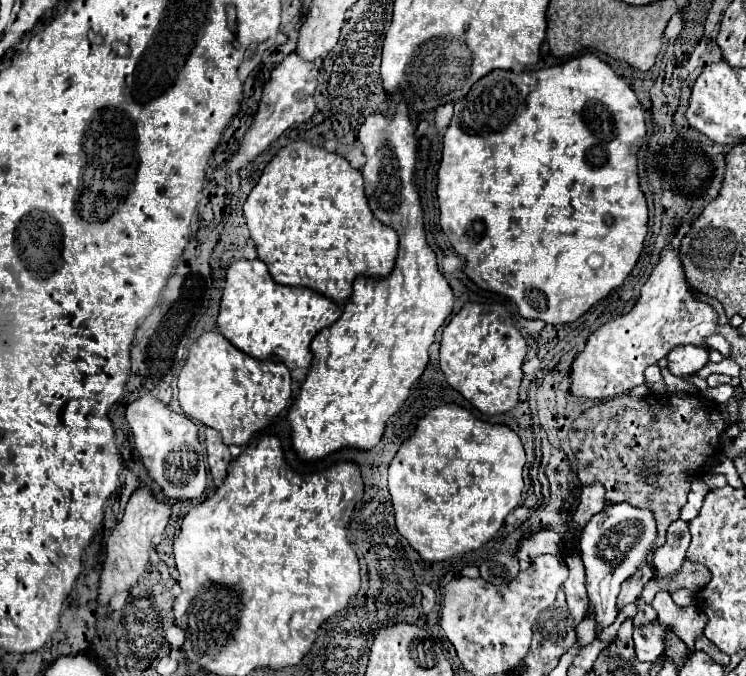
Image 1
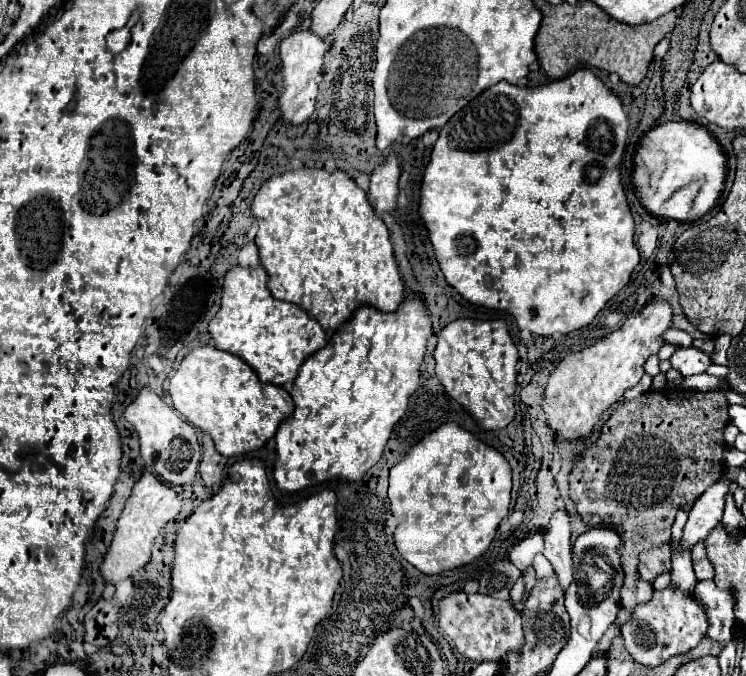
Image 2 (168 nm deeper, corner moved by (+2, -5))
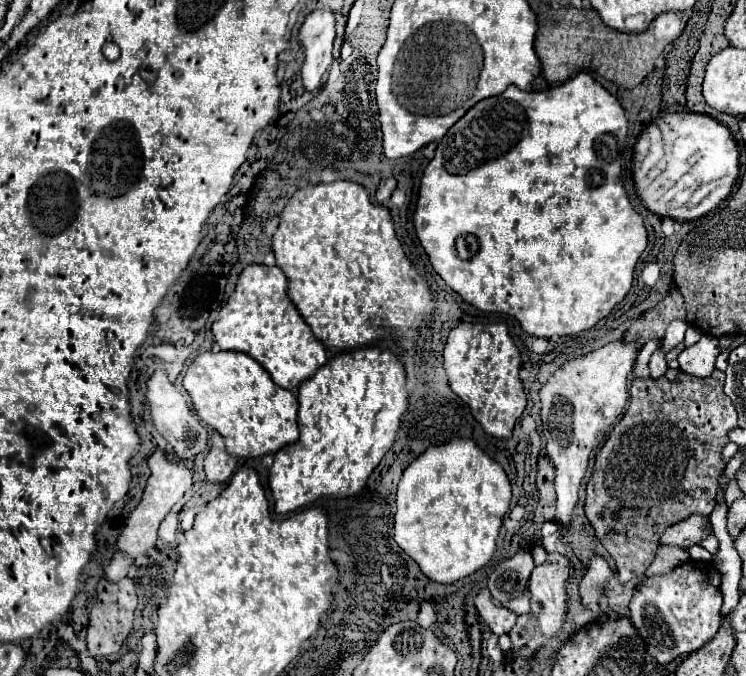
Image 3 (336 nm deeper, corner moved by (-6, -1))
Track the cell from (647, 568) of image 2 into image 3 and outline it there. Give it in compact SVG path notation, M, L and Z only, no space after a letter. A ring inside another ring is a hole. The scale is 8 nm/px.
M691 515L689 519L671 525L663 535L659 545L669 545L669 547L679 547L679 549L689 549L691 545L699 543L707 533L711 533L711 525L707 517Z

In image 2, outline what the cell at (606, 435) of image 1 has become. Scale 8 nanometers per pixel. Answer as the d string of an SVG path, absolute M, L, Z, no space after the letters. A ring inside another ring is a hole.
M721 377L719 389L715 391L687 391L687 389L649 389L637 399L625 401L601 429L597 441L593 441L575 461L571 471L571 499L577 513L587 527L611 527L621 535L623 545L619 547L621 567L625 571L621 593L621 605L633 611L639 603L651 599L653 585L639 577L637 557L647 547L659 547L671 539L671 525L677 509L689 511L695 499L719 479L723 471L723 449L725 437L723 427L729 423L727 415L727 381Z

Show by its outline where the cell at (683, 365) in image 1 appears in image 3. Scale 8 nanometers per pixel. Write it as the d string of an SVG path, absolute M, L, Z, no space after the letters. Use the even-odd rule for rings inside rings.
M703 335L695 345L685 347L677 361L683 373L695 375L695 377L709 377L715 369L715 359L719 355L717 349L717 339L711 335Z

